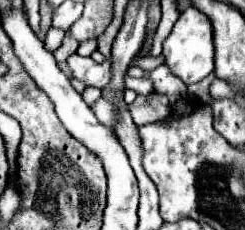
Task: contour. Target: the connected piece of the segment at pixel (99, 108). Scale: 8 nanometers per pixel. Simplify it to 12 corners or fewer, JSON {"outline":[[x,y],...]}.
{"outline":[[99,98],[91,108],[101,124],[113,128],[113,108]]}

